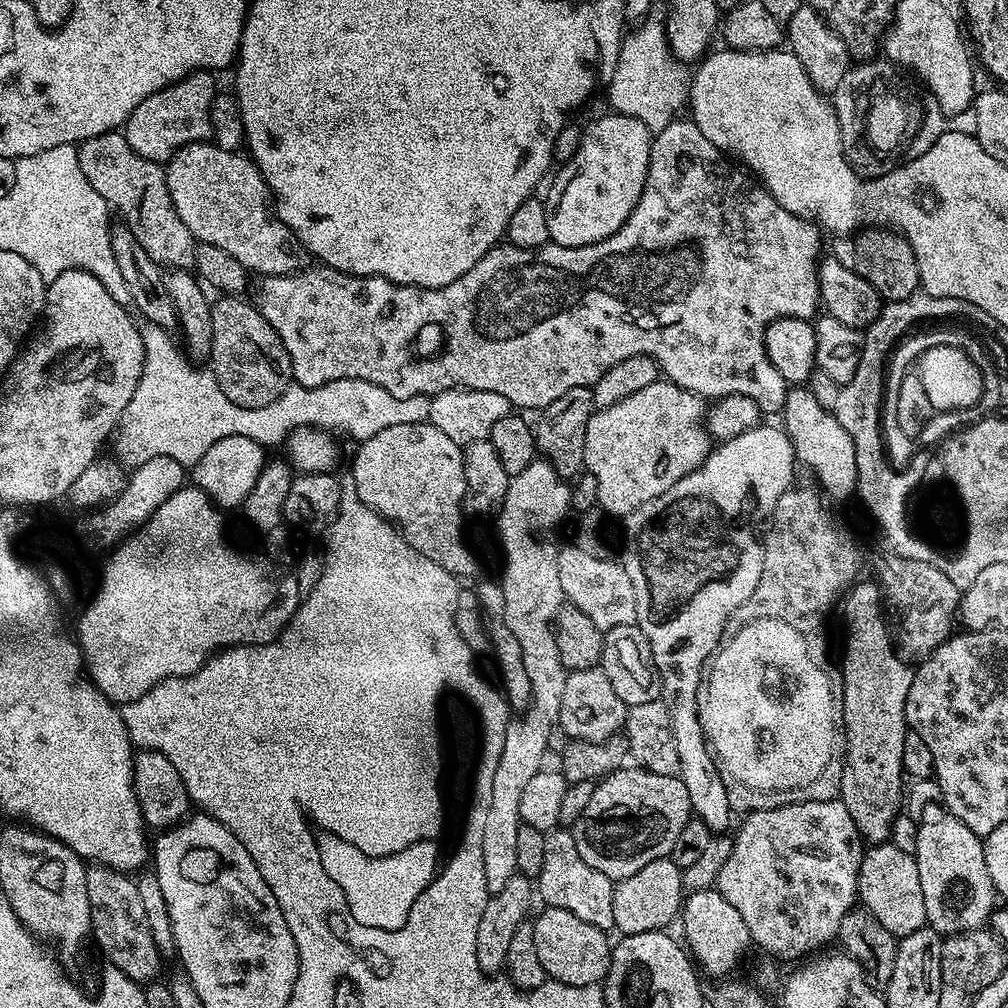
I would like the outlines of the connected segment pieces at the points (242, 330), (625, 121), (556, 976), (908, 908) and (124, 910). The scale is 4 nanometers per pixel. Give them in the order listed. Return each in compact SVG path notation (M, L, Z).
M224 294L220 301L212 304L212 354L210 357L210 371L215 376L218 386L222 386L222 394L230 398L238 406L257 408L258 406L270 406L274 398L278 398L293 383L292 367L290 366L290 354L286 354L286 346L282 346L280 335L273 330L270 322L259 310L255 303L247 304L240 300L239 295Z
M607 114L583 129L578 154L555 169L556 184L548 188L549 241L567 248L602 242L630 218L646 186L654 134L638 118Z
M545 907L540 917L531 921L534 926L534 946L538 946L538 959L542 962L542 970L546 970L549 980L566 982L566 986L590 986L591 984L603 985L608 976L608 967L612 961L613 945L608 944L609 933L598 926L590 926L590 922L582 922L570 910Z
M891 842L873 844L865 851L860 867L858 900L894 937L914 934L914 930L927 925L926 902L922 902L922 882L915 855L903 852Z
M92 866L86 871L86 898L90 902L90 918L92 919L92 932L112 932L104 944L104 950L112 960L111 963L119 972L124 972L135 984L147 986L157 979L160 972L162 957L158 946L154 944L154 937L150 934L150 926L146 922L145 907L138 896L136 881L129 875L116 872L113 868Z

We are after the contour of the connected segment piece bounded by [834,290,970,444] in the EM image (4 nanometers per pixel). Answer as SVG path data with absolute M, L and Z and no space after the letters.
M917 290L910 298L894 300L881 307L879 318L873 324L869 324L863 333L856 377L841 387L837 408L834 411L837 422L847 430L854 444L860 444L860 436L864 436L864 428L872 428L872 420L882 420L880 388L876 383L881 379L880 360L890 359L884 353L884 348L888 348L888 344L892 344L892 340L896 340L896 336L900 336L900 332L904 331L905 325L909 321L916 320L916 317L929 316L933 313L965 311L969 306L965 300L931 296L928 292Z

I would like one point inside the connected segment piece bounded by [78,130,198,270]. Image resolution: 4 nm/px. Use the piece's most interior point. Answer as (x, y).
(137, 187)

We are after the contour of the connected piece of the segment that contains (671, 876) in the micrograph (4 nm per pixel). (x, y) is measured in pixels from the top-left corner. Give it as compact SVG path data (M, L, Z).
M671 858L646 862L646 866L630 874L630 878L615 881L615 931L620 936L633 936L667 929L667 924L681 915L685 895L683 871L674 866Z

